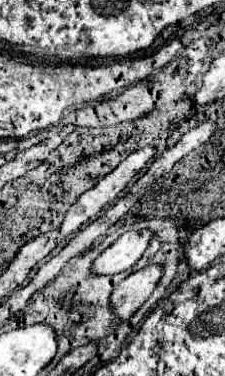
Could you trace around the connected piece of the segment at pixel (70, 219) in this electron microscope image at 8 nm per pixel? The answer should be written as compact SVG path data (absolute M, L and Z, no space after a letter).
M154 145L130 153L112 173L102 177L90 191L80 195L80 199L74 203L74 207L68 209L60 225L58 241L64 241L68 235L78 231L84 223L96 219L98 213L106 205L110 205L128 187L128 183L154 159L154 153L156 153Z

